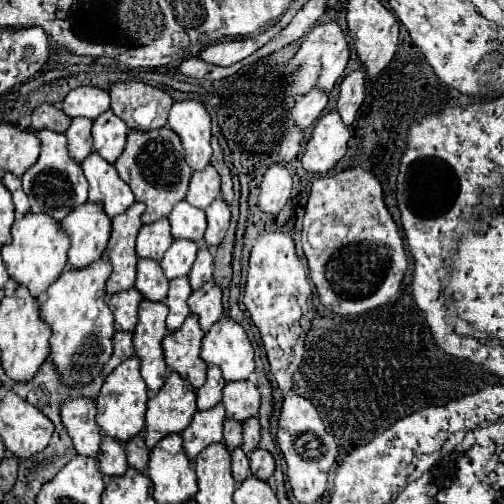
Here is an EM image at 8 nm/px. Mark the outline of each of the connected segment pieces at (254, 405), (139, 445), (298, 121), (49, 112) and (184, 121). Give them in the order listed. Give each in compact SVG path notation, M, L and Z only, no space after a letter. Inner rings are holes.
M250 380L242 382L230 382L224 386L224 400L226 408L226 418L244 422L250 416L258 414L260 406L260 392Z
M142 436L132 438L132 442L126 442L124 450L126 450L126 454L128 454L128 464L130 464L130 468L136 468L138 472L146 472L148 454L150 454L150 452L148 452Z
M312 90L310 94L306 94L306 98L300 98L294 104L294 108L292 108L294 124L302 130L310 128L318 120L318 116L326 108L326 104L328 104L328 96L322 94L320 90Z
M42 104L32 112L32 122L26 130L30 132L40 132L44 128L54 130L54 132L64 132L70 126L72 118L66 118L66 114L62 114L60 108L52 106L52 104Z
M196 100L174 102L174 106L168 112L166 126L180 136L188 166L196 172L204 170L212 156L210 148L212 122L206 108Z

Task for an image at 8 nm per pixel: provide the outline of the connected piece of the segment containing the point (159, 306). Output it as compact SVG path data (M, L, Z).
M142 300L138 308L138 326L134 330L134 350L140 360L140 374L146 382L148 392L158 392L168 378L162 340L168 334L166 330L166 304Z

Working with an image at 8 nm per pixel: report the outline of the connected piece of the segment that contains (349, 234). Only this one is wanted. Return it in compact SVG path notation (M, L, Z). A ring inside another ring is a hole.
M362 168L314 180L304 214L302 248L320 304L340 316L362 314L388 302L408 268L404 242L384 204L380 182Z

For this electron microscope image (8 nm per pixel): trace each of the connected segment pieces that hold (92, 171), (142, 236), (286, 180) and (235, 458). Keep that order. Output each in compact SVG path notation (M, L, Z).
M90 154L82 164L84 176L88 180L88 200L100 204L108 218L124 214L134 204L134 194L130 194L130 186L126 186L114 166L102 162L98 154Z
M166 218L154 222L154 224L146 224L140 228L138 232L138 240L136 240L136 254L140 258L150 258L150 260L162 260L164 252L168 250L168 246L172 244L172 234L170 234L170 224Z
M282 164L270 166L260 184L260 196L258 196L260 210L266 214L278 214L288 202L290 190L292 190L292 176L286 170L286 166Z
M242 448L232 452L232 476L236 480L236 484L244 482L250 476L250 464L248 464L248 456L242 454Z

